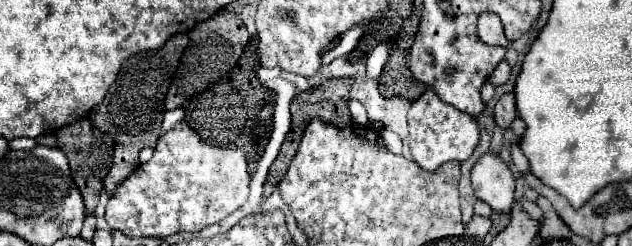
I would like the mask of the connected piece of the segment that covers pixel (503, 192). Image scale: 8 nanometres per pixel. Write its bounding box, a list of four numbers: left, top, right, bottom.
[472,154,514,214]

